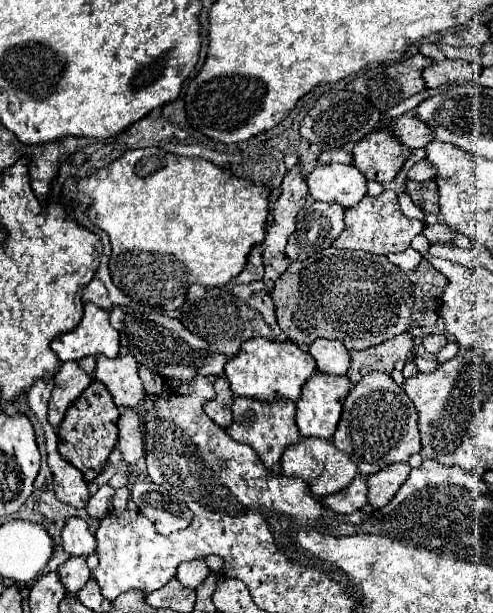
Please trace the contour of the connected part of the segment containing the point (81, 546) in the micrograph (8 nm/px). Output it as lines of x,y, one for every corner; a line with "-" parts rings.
70,517
62,529
62,545
64,551
70,555
88,557
96,551
96,539
88,531
88,525
80,517

